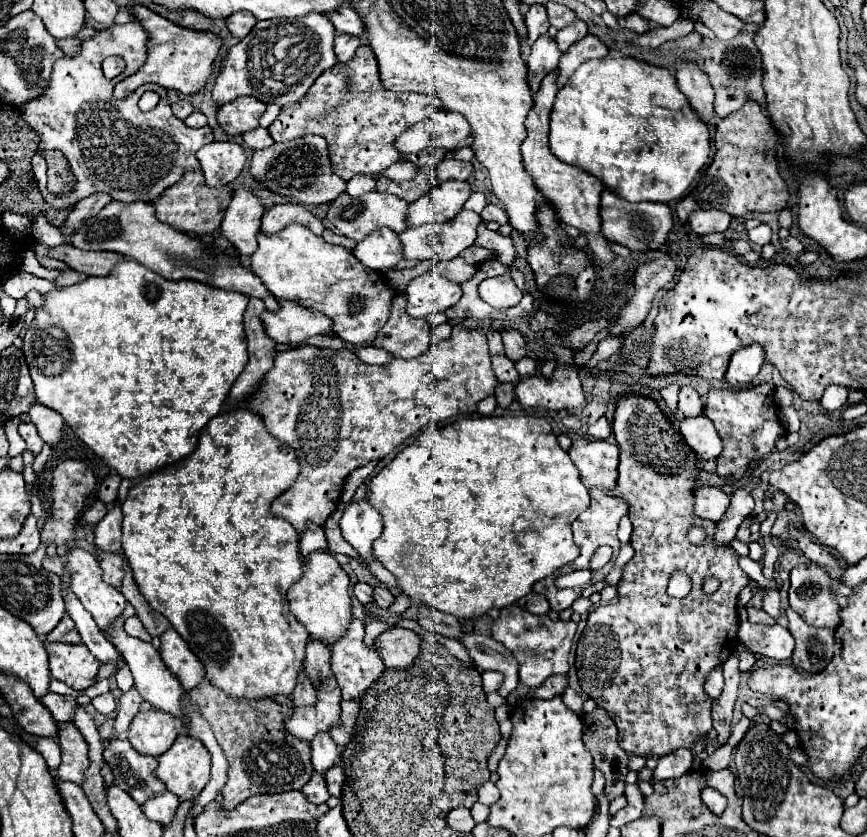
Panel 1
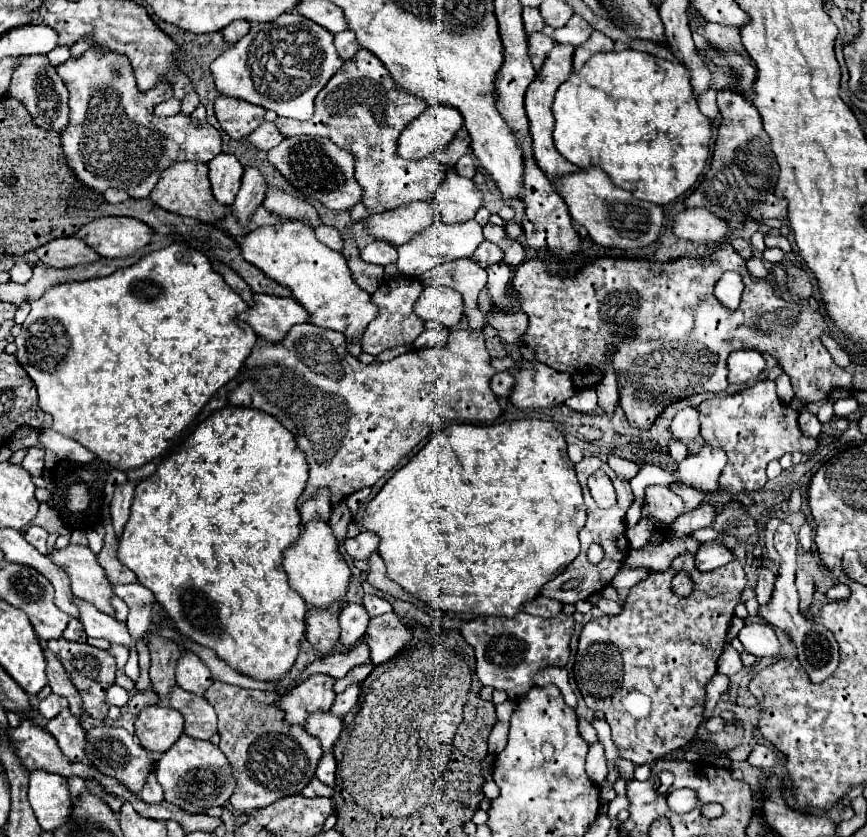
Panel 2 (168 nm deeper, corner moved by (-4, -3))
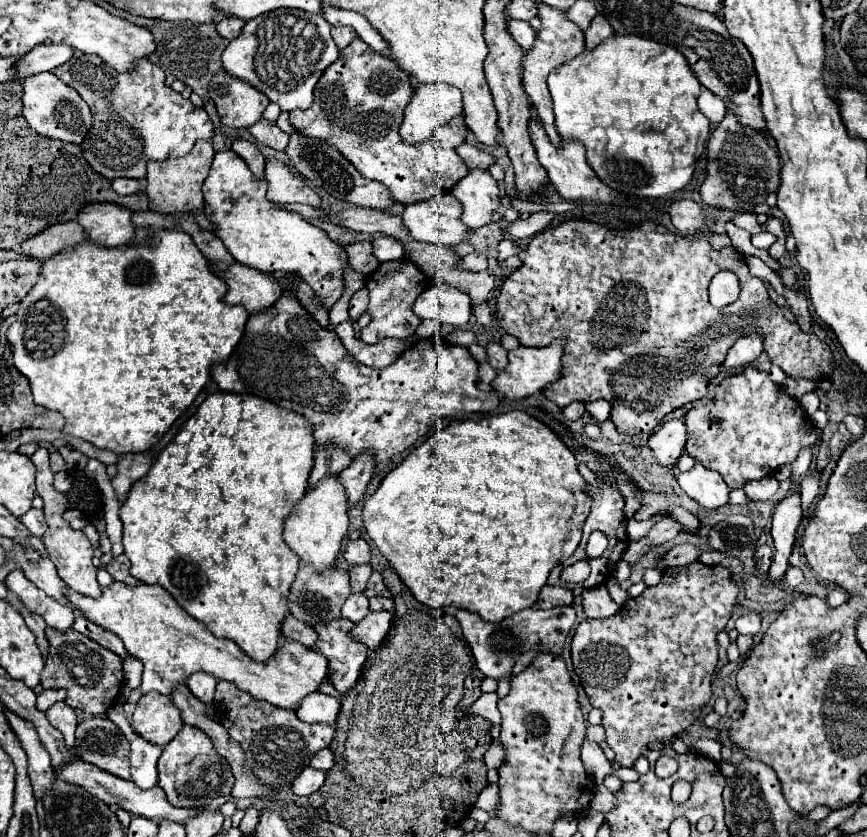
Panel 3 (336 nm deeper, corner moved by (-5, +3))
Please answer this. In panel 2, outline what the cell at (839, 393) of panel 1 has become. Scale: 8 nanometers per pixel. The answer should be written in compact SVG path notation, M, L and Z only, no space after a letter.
M828 399L826 403L822 403L820 405L820 409L818 409L818 419L820 419L820 423L824 421L824 423L830 423L832 419L834 419L834 399Z

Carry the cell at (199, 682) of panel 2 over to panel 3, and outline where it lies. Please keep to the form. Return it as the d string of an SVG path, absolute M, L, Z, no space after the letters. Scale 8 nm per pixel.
M193 673L187 681L187 687L191 689L191 693L203 703L213 703L215 685L217 685L217 679L211 677L209 673Z

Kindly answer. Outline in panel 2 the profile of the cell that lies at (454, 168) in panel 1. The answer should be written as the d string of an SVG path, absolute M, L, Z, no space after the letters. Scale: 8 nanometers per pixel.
M464 155L458 159L456 163L456 173L462 175L462 177L468 177L472 179L476 175L476 161L470 157L470 155Z

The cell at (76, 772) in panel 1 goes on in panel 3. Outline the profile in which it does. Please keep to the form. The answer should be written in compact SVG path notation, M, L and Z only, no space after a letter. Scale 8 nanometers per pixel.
M55 703L47 709L47 719L51 721L53 727L57 727L63 737L65 737L65 745L73 747L75 745L75 727L77 727L77 715L75 709L71 709L67 703Z

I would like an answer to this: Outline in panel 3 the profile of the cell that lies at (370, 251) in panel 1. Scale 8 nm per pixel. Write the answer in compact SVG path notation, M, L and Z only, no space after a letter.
M387 235L375 237L375 239L371 241L371 245L373 245L373 255L375 255L381 263L403 257L403 245L401 245L399 241L395 241L393 237L387 237Z

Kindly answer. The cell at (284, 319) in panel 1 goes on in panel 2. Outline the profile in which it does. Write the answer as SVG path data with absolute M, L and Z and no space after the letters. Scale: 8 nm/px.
M256 295L256 305L242 313L240 319L248 323L258 337L280 343L294 325L310 323L310 313L292 297Z

